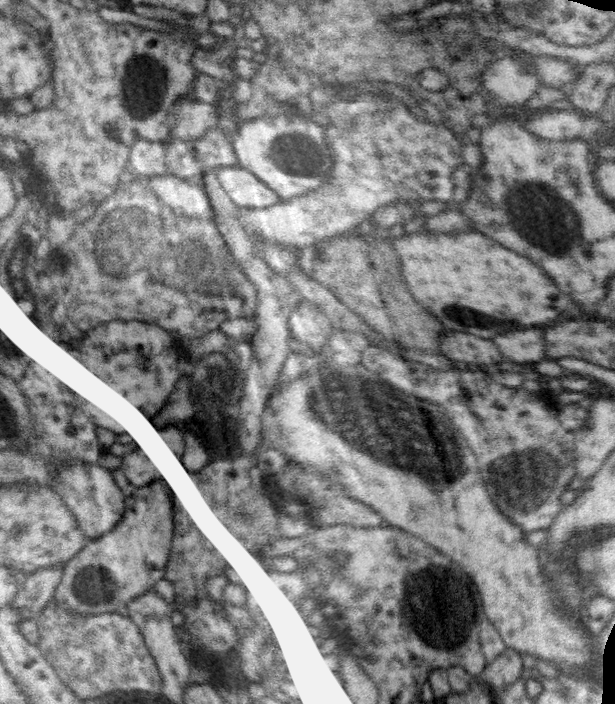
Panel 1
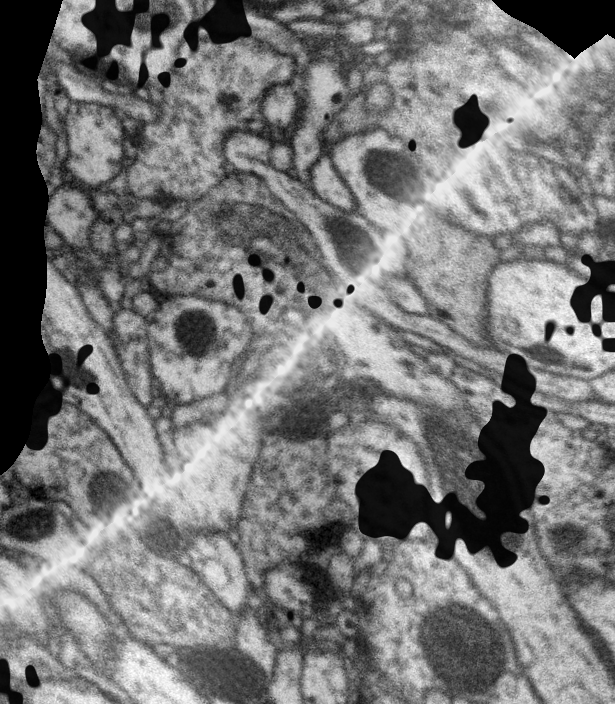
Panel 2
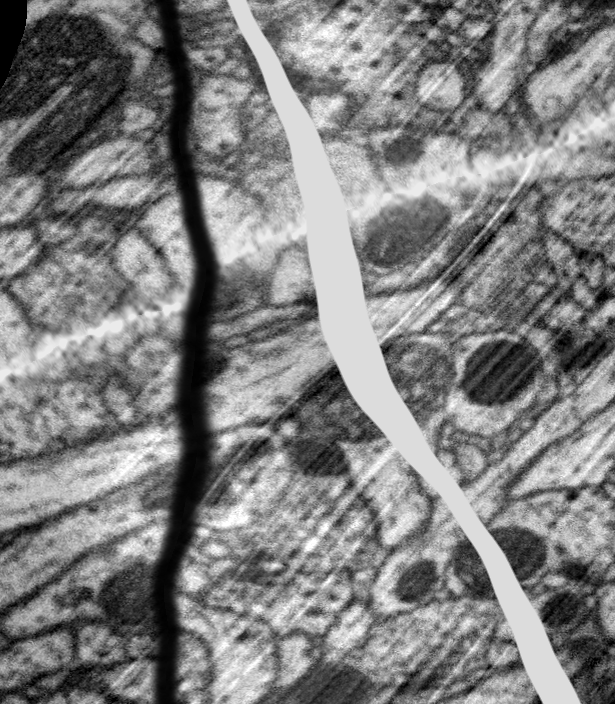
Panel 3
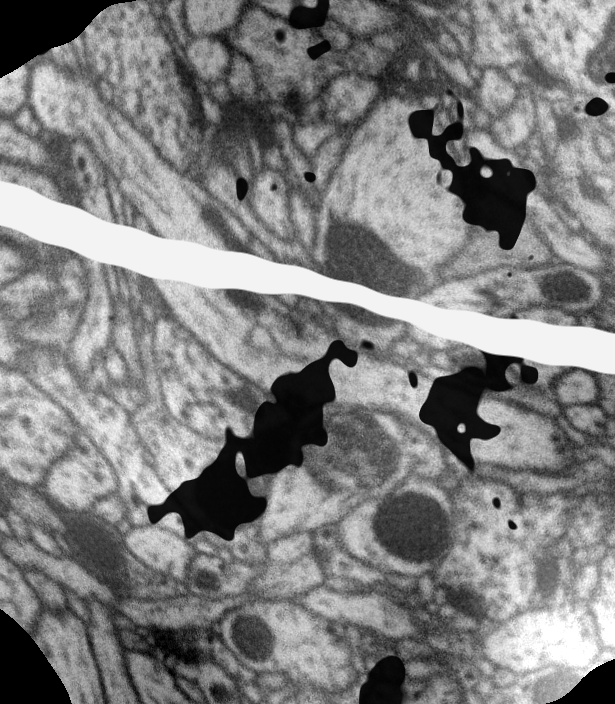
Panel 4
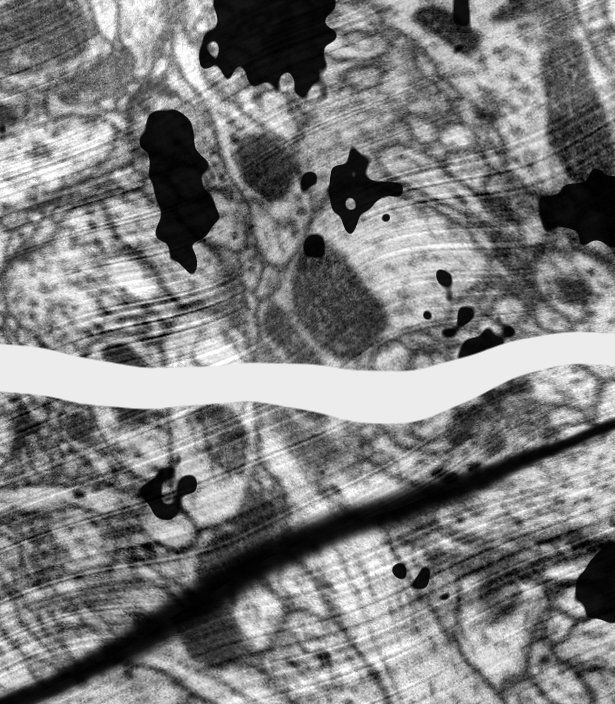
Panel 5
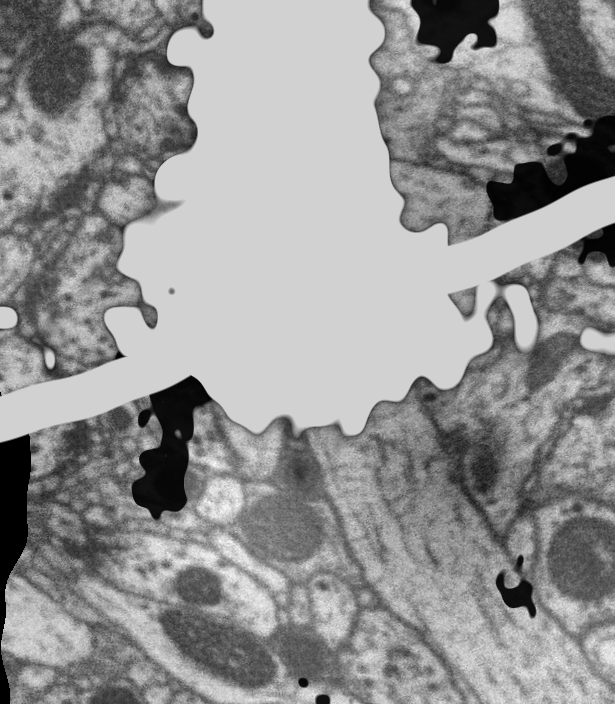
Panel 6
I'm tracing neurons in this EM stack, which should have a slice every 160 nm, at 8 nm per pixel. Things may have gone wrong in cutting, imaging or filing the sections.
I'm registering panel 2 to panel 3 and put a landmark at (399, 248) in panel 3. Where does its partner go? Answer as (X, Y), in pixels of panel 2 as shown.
(339, 255)

